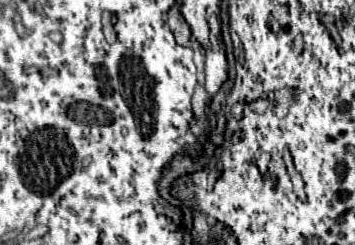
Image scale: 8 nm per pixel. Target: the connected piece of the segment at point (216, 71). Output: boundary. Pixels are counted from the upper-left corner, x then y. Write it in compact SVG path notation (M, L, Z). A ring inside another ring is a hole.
M207 50L207 62L205 62L205 90L207 94L215 94L221 84L227 78L227 62L225 56L221 56L219 52L211 52Z

